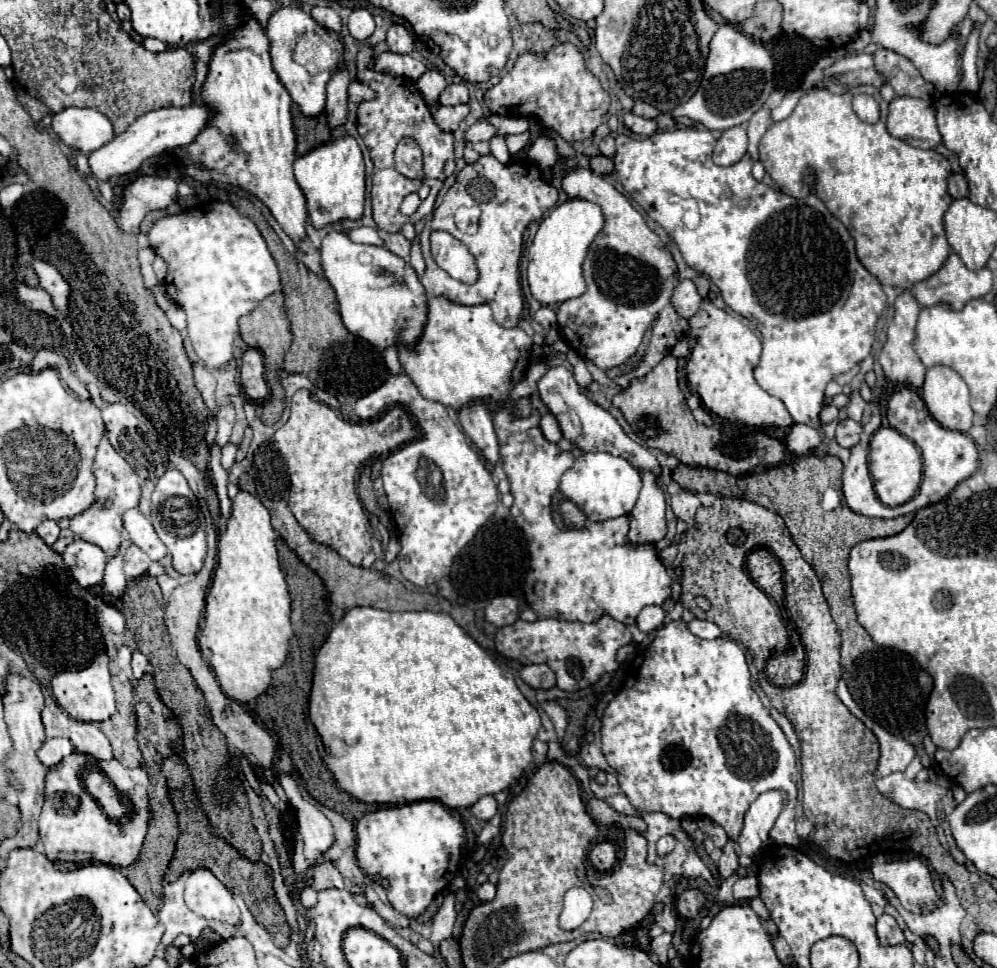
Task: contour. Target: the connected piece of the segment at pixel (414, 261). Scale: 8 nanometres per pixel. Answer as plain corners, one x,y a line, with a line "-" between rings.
412,243
412,259
410,259
410,265
412,265
412,267
414,267
414,271
418,273
418,277
422,277
422,273
424,273
424,269
422,269
424,259
422,259
420,245
418,245
418,243

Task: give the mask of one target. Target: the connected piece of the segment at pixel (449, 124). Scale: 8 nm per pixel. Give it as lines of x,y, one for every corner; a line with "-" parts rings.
444,109
442,113
434,113
434,121
444,131
456,131
458,123
468,115
470,109

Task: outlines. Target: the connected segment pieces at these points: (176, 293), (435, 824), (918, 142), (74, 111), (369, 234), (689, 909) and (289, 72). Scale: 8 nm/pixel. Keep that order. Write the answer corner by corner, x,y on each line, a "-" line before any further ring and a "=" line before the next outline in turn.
212,201
158,219
148,231
148,241
168,265
166,292
188,315
188,335
196,355
208,367
226,365
234,355
238,319
280,289
276,263
260,231
230,203
=
414,801
406,805
392,805
384,807
372,813
366,813
356,823
356,859
358,867
374,877
382,877
388,881
388,901
396,911
402,911
406,917
418,917
422,915
428,905
434,901
434,897
450,885
450,881
458,875
462,859
464,859
464,847
466,847
466,827
460,819
452,815
452,811
442,805
440,801
=
894,97
888,113
890,135
920,149
936,149
942,135
936,125
936,111
930,101
914,97
=
68,107
54,115
52,131
70,149
78,149
82,153
92,153
114,139
112,123
96,109
=
358,227
348,231
350,239
356,243
370,243
370,245
384,245
384,239
378,235
378,229
374,227
=
690,887
678,897
678,913
686,919
694,919
700,915
704,901
706,901
706,895
700,889
=
282,5
280,9
276,9
266,25
266,35
270,39
270,55
272,55
272,67
278,73
282,85
288,89
292,101
296,101
300,105
300,111
304,115
318,115
324,109
326,103
326,83
330,79
330,73
318,73
318,75
310,75
302,65
294,63
292,53
296,47
296,41
310,33
310,31
318,31
318,23
306,13
302,11
302,7
298,5

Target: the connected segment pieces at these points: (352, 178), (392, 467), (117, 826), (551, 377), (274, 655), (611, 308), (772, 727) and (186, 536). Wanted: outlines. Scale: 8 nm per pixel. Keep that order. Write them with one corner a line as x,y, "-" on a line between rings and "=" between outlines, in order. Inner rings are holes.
352,135
318,145
294,163
294,177
306,195
308,215
316,229
340,219
360,219
364,211
364,159
358,141
=
402,373
402,375
388,377
384,387
378,387
376,391
372,391
372,395
358,399
354,411
360,419
374,419
374,417
384,415
384,411
388,411
392,405
400,405
400,407
408,409
416,417
416,423
424,433
422,439
416,439
416,445
402,445
400,449
392,451
382,461
382,481
384,481
384,491
386,491
390,509
394,513
396,525
402,533
402,537
400,537
402,551
398,555
400,571
412,585
428,587
450,573
456,555
464,549
464,545
476,535
476,531
496,511
500,493
496,489
492,473
486,469
484,459
466,441
466,437
458,429
458,425
448,417
446,407
438,401
424,399
408,375
=
72,753
70,757
62,759
58,765
48,769
44,807
40,813
40,839
44,843
46,857
50,861
106,863
106,865
128,867
136,861
140,853
140,847
146,837
148,819
150,819
149,798
146,797
148,775
140,767
126,769
116,759
100,761
100,769
104,771
104,775
116,785
118,791
122,791
122,797
132,805
132,815
128,819
122,819
122,823
118,823
104,815
102,807
80,783
80,773
88,765
92,765
90,755
=
552,367
552,369
548,369
546,375
538,381
538,395
540,395
540,401
558,419
558,425
560,425
560,431
562,431
564,439
568,439
578,449
582,449
582,451
606,451
610,455
628,459
640,471
650,469
656,475
660,473
660,465
658,465
656,457
648,449
644,449
642,445
632,441
624,433
620,423
610,415
610,411
606,411
598,403
594,403
580,389
580,385
576,383
576,379
574,379
570,369
566,369
566,367
=
240,491
232,503
232,517
226,523
226,533
218,541
218,567
214,571
212,587
206,597
206,623
200,637
202,655
210,661
224,693
230,699
246,705
258,699
268,689
272,681
272,671
284,665
290,637
290,595
280,571
276,533
270,525
268,509
250,493
=
572,169
562,179
562,187
568,197
576,195
598,203
606,217
606,227
594,239
584,261
584,279
588,285
586,293
578,299
564,301
558,309
558,325
564,339
574,347
578,355
590,359
596,367
606,371
628,361
636,353
646,329
654,323
656,317
662,321
672,315
674,345
684,335
686,321
674,317
674,313
664,313
664,309
670,307
672,291
678,285
672,253
646,225
644,217
630,205
630,201
600,175
594,175
590,169
-
616,257
634,261
616,261
=
684,621
664,623
656,631
656,637
646,653
634,661
634,683
628,689
622,689
608,703
602,715
602,751
608,765
616,769
622,791
636,809
662,811
672,819
708,817
724,827
732,839
740,835
744,827
744,815
760,793
784,789
788,793
788,805
774,823
770,837
780,845
800,845
800,837
794,831
794,807
798,791
794,781
794,751
778,723
752,689
742,645
728,637
708,641
692,635
-
678,755
690,763
676,763
676,767
666,763
=
168,469
156,483
152,493
152,511
148,515
158,537
168,547
172,565
180,575
192,575
200,571
206,557
206,533
204,533
204,515
200,511
196,495
190,491
184,475
176,469

